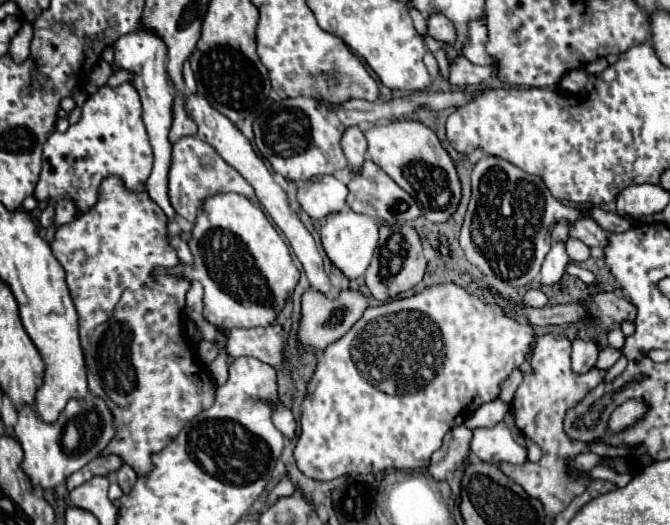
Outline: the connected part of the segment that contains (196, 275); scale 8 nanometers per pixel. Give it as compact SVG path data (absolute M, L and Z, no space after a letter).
M235 192L209 196L197 212L187 244L193 264L181 262L175 268L155 268L155 274L201 282L203 316L221 330L275 324L277 314L299 280L299 270L283 236L269 222L261 206Z

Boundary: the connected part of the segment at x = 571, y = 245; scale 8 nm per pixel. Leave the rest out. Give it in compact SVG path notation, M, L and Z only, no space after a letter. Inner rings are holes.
M567 238L566 251L573 262L585 262L590 257L590 248L574 238Z

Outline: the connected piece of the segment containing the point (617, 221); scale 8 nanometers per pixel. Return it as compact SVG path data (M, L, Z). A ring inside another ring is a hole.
M593 206L591 216L593 216L593 220L595 220L603 230L607 230L607 232L627 232L627 230L633 228L633 222L631 222L631 220L621 218L621 216L617 216L617 214L613 214L613 212L605 212L605 210L597 208L597 206Z

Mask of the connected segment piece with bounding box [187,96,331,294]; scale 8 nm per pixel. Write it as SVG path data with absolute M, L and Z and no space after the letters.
M189 96L189 98L187 98L187 112L191 114L191 118L193 118L193 120L197 122L197 126L199 126L199 134L197 134L197 136L199 136L201 140L205 140L207 144L211 144L211 146L219 152L219 156L221 156L225 162L229 162L229 164L253 186L253 190L255 190L261 206L269 212L269 216L273 218L273 222L275 222L275 224L283 230L283 234L289 238L291 248L293 248L293 252L297 254L299 262L303 264L305 274L307 274L311 286L313 286L315 290L321 290L323 294L331 294L331 284L329 284L329 278L327 278L327 274L325 274L325 270L323 270L323 258L321 258L321 254L319 254L319 250L317 250L317 244L315 244L313 236L311 236L309 230L303 226L303 222L291 212L285 190L273 180L271 170L265 166L263 158L253 150L251 142L237 130L237 126L235 126L229 118L225 118L221 112L213 110L213 106L209 106L209 102L205 102L203 96Z

